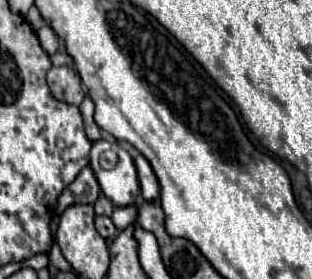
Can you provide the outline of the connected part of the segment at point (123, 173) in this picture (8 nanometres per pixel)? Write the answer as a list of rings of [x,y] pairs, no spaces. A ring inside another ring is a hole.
[[[100,139],[92,145],[90,151],[90,167],[94,169],[94,175],[100,183],[102,193],[116,205],[116,207],[126,207],[138,201],[140,197],[140,183],[138,183],[138,175],[136,175],[136,167],[132,157],[128,155],[128,151],[124,151],[116,141],[106,141]],[[106,149],[114,149],[118,151],[118,165],[112,171],[104,171],[98,165],[98,157],[102,151]]]

